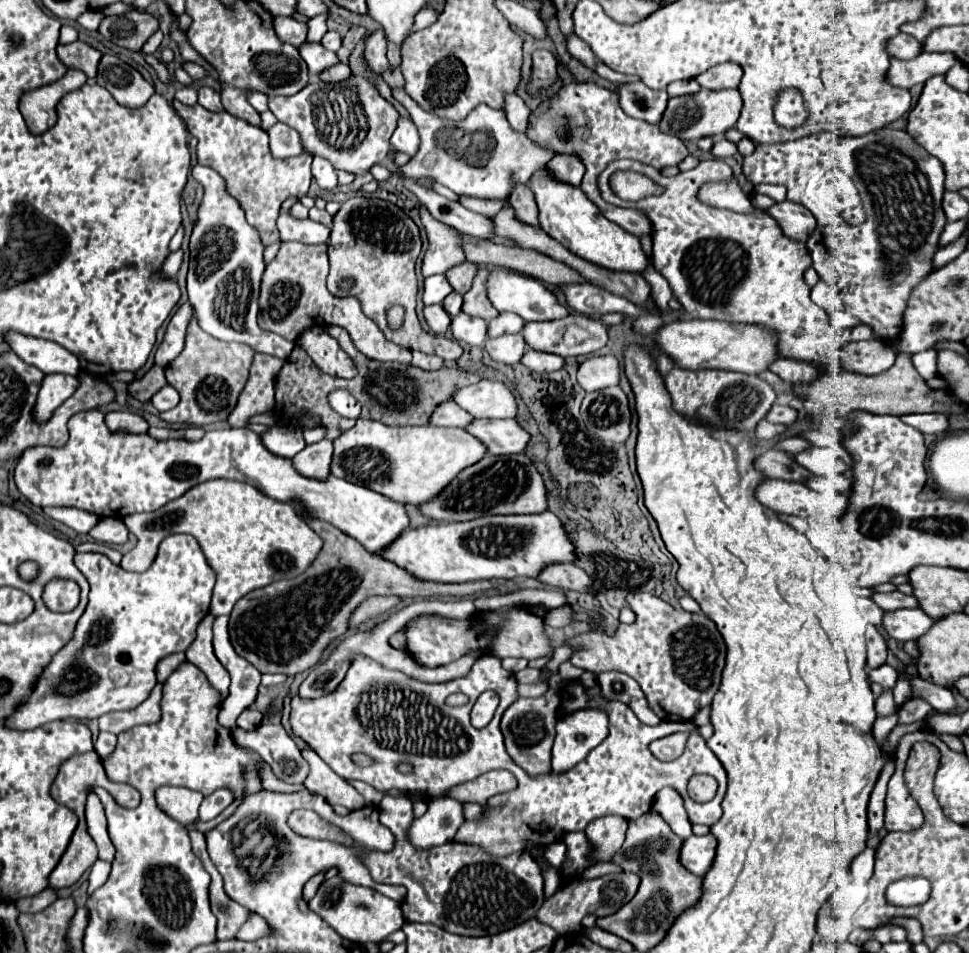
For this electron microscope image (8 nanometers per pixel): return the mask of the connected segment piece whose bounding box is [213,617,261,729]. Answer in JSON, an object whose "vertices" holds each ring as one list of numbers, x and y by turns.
{"vertices":[[217,617,213,623,213,649,221,665,229,671,231,675,231,687,229,695,221,705,219,711,219,723,235,729,237,727,237,717,249,709,255,699,257,699,257,689,259,689,259,679,261,673,253,669,241,655,235,653,231,641,229,641,229,629,227,629,229,617]]}

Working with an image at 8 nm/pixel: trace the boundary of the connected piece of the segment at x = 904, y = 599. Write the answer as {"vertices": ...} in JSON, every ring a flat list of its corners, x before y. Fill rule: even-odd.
{"vertices":[[899,591,893,593,875,593,871,597,883,611,895,611,903,607,917,607,917,599,913,595,903,595]]}

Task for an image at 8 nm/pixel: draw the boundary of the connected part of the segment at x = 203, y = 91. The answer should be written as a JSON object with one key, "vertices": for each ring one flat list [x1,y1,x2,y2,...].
{"vertices":[[199,87,199,103,209,111,221,111,223,109,221,95,209,87]]}

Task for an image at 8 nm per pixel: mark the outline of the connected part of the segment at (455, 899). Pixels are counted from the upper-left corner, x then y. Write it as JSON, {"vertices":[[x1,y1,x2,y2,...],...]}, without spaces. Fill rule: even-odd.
{"vertices":[[385,795,379,803,381,823,395,833,395,847,389,853,365,851,363,865,371,877,381,883,399,883,407,887,401,911,407,921,433,923,455,935,495,935,511,929,531,917,543,905,543,877,531,853,513,853,509,857,491,857,483,849,457,841,443,847,417,849,409,841,409,825,413,823,413,803,407,795]]}

